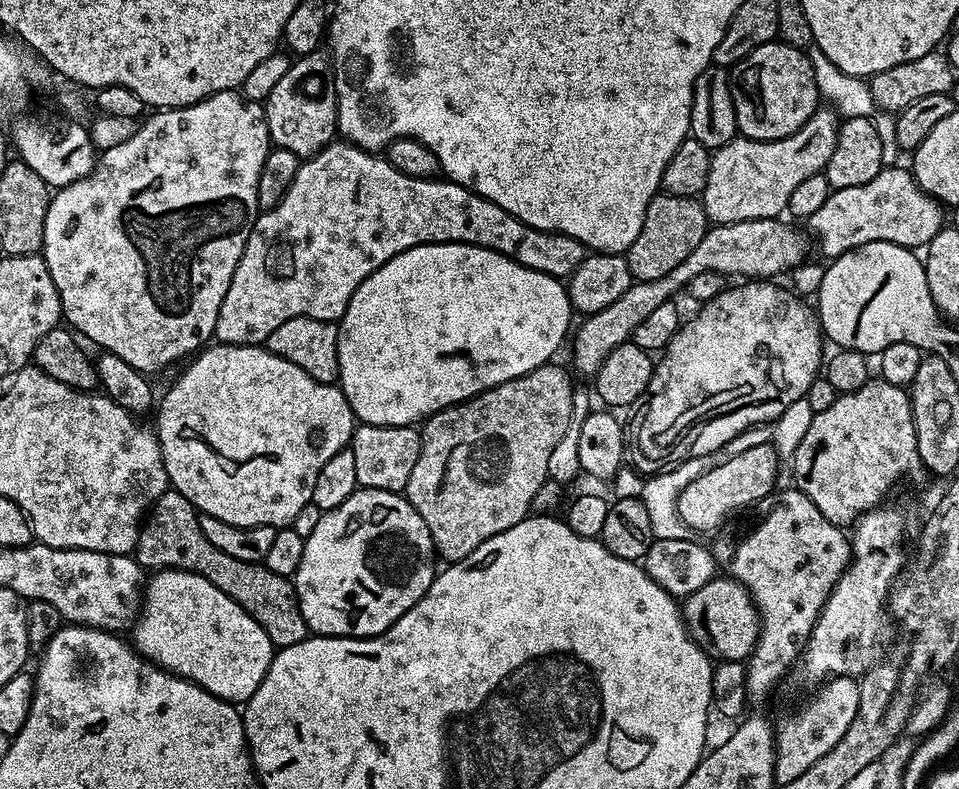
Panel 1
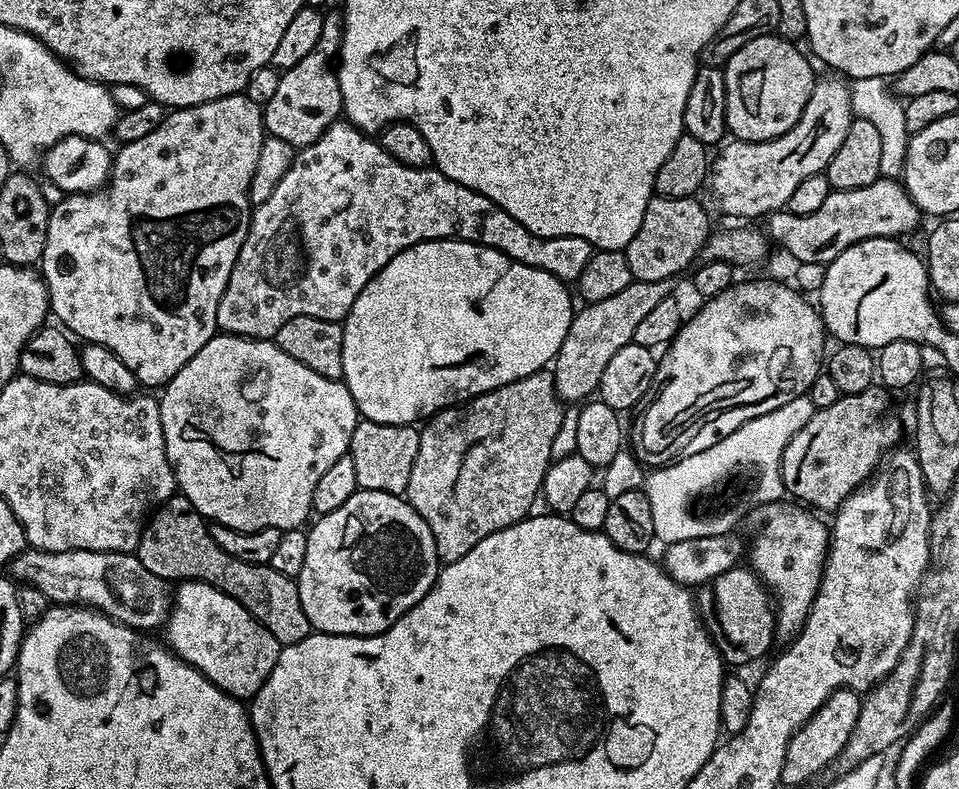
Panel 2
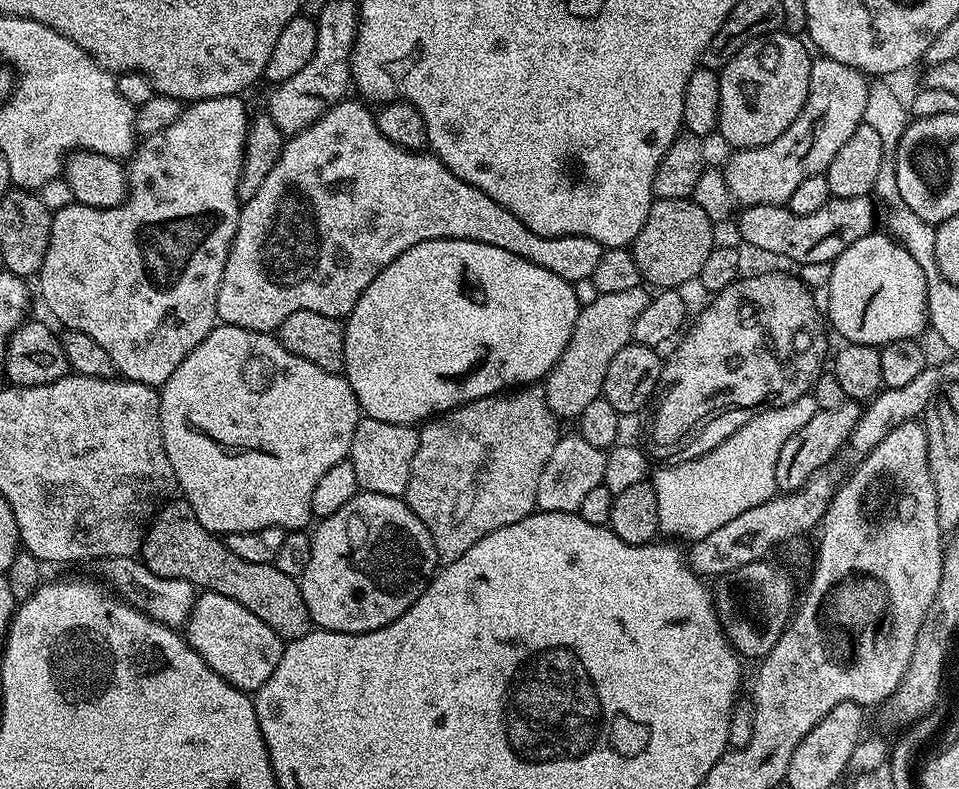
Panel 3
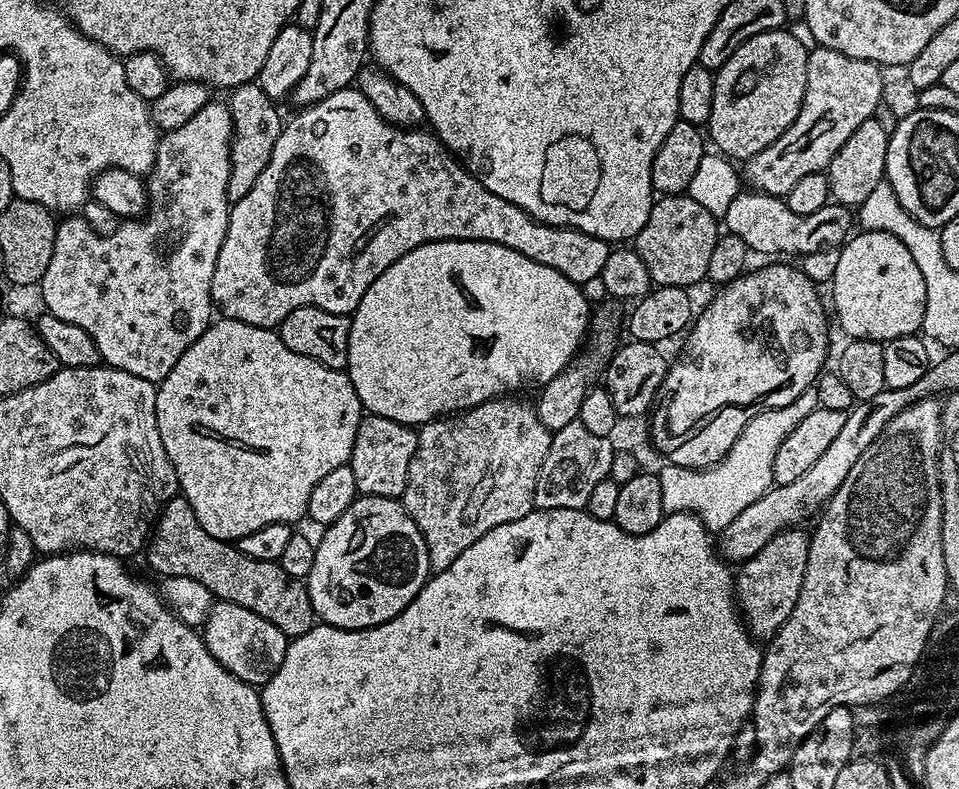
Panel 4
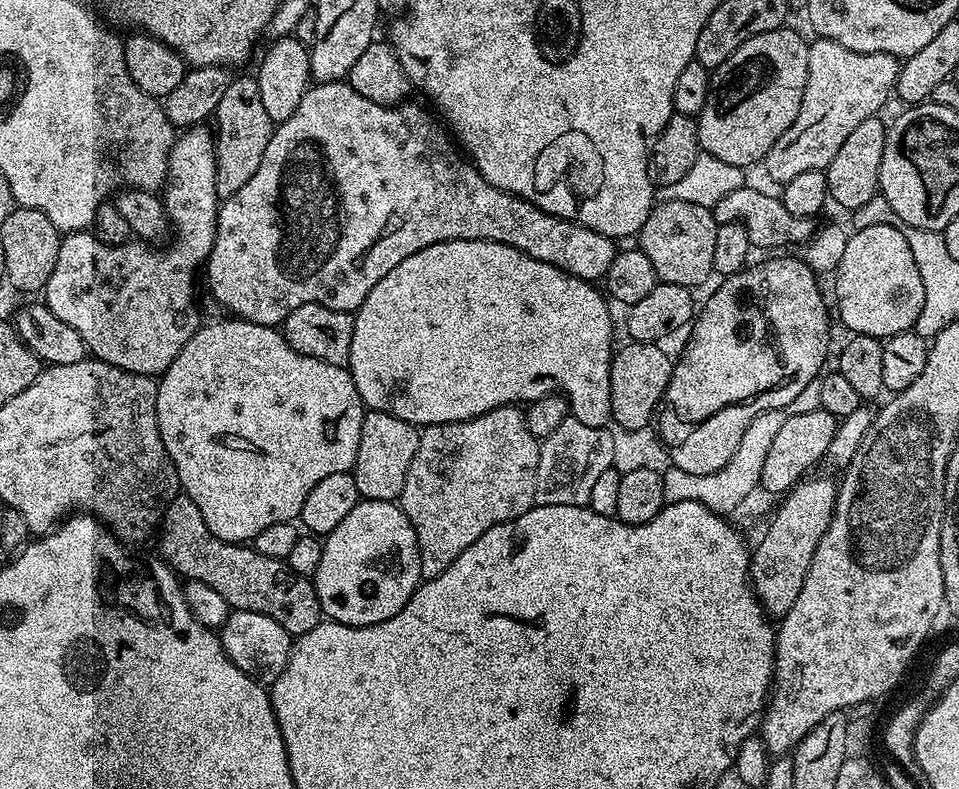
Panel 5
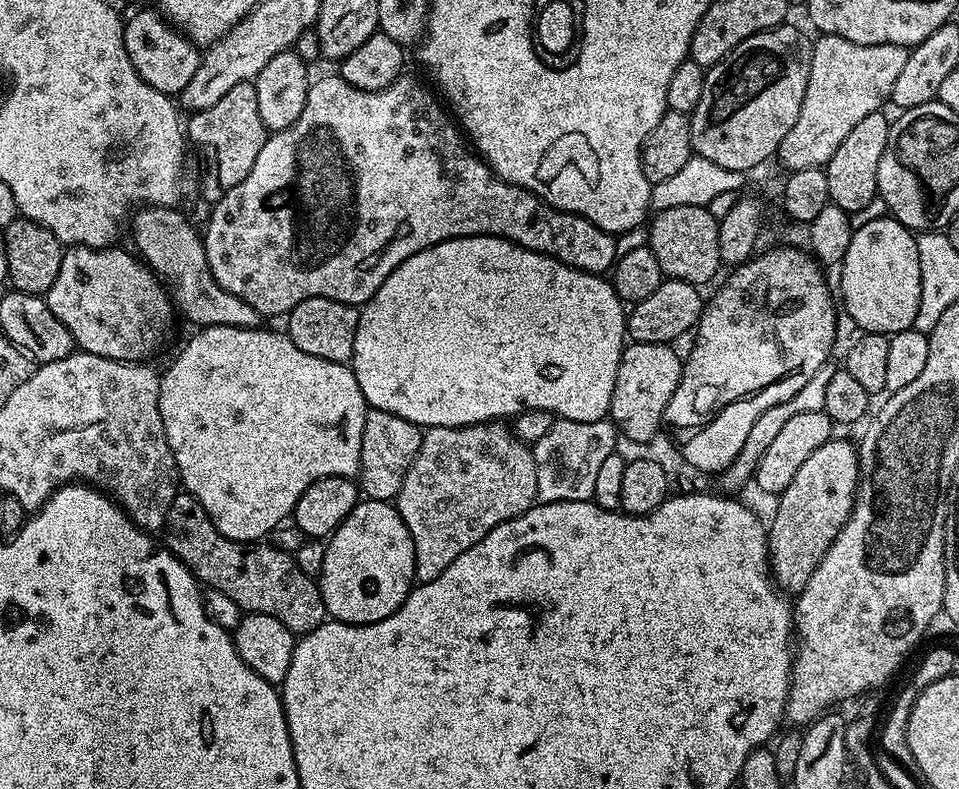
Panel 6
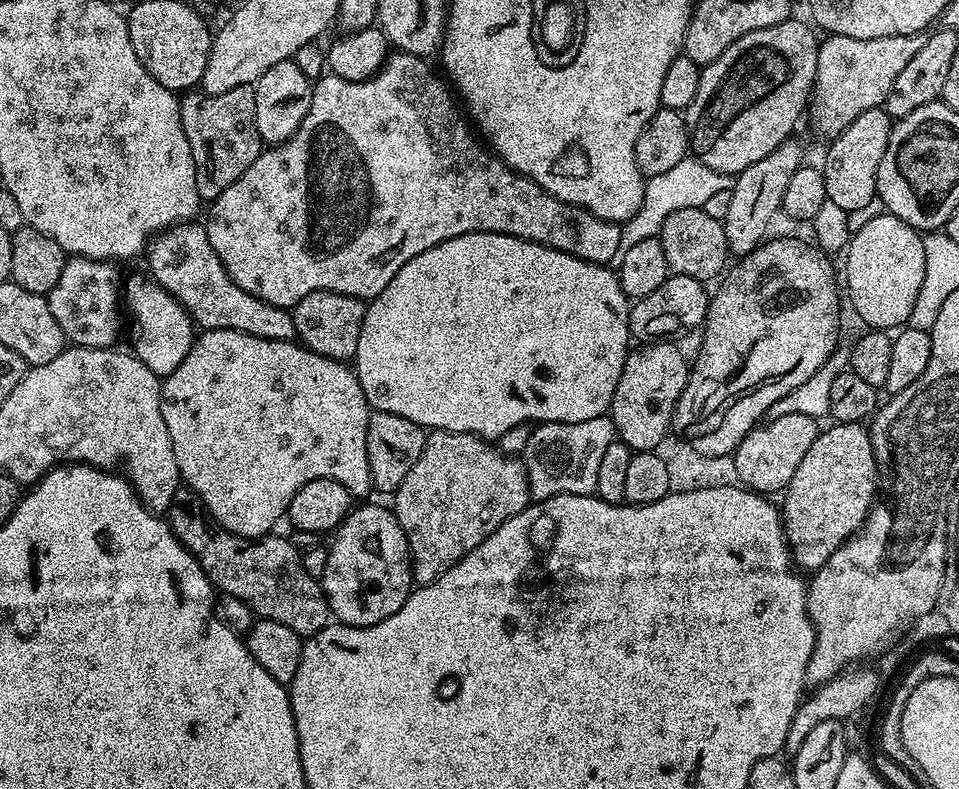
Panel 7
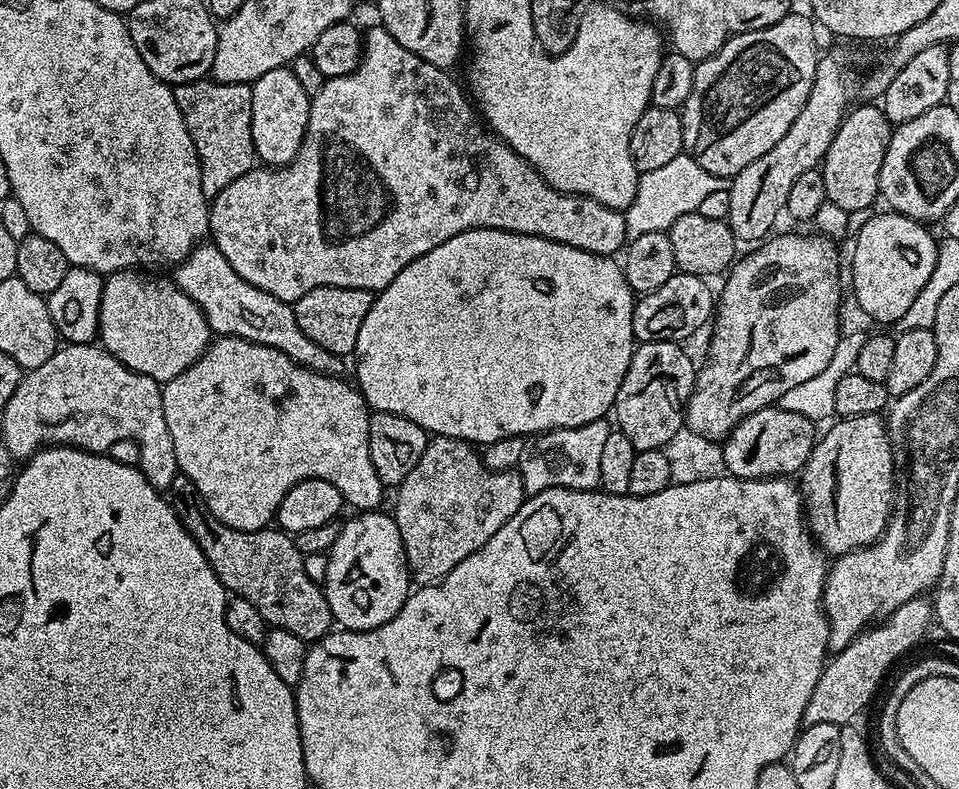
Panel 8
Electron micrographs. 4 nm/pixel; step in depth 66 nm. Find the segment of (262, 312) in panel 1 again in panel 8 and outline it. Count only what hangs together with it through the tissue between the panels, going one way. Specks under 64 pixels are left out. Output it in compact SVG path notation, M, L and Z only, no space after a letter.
M383 26L375 27L363 33L364 55L356 69L349 76L325 79L322 90L311 97L306 134L292 163L251 168L249 172L242 174L242 178L230 182L230 186L226 186L222 194L211 197L208 210L210 240L218 250L222 250L226 262L234 266L234 274L238 274L238 278L246 278L250 286L258 286L258 290L266 290L266 294L274 294L274 298L295 305L302 294L310 294L310 290L318 286L342 286L378 293L390 286L390 282L394 282L397 274L410 266L414 258L422 258L422 254L434 250L434 246L442 246L446 238L454 238L454 234L462 234L475 228L497 228L514 234L530 234L599 256L615 257L627 245L626 218L621 209L602 206L602 202L593 200L590 196L575 196L569 192L554 190L501 136L496 135L484 123L465 89L460 89L448 77L451 75L445 69L430 66L430 62L422 62L418 54L410 54L406 46L398 46L398 42L394 42L392 35Z

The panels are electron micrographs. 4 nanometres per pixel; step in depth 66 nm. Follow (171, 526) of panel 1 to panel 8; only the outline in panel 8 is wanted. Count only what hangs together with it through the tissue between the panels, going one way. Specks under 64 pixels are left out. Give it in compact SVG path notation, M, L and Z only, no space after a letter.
M179 474L174 478L170 496L172 508L182 526L186 526L190 538L198 542L202 554L206 554L206 562L210 562L214 574L218 574L222 586L232 596L246 598L246 602L251 602L272 628L290 630L290 634L306 642L320 640L333 631L332 611L324 597L324 589L310 582L304 565L305 555L299 552L295 539L289 533L276 526L253 532L234 530L218 522L218 518L214 518L204 505L203 498L196 493L194 482Z

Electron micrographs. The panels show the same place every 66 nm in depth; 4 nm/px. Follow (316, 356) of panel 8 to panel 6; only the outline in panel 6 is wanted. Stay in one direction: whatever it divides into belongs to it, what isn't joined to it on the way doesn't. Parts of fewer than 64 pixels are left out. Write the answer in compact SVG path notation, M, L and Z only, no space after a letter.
M140 206L135 209L130 225L132 224L132 240L136 243L135 251L139 259L143 260L167 285L175 309L190 323L196 324L192 326L257 327L262 320L260 313L254 310L254 306L246 306L246 302L222 290L208 265L201 229L199 227L196 229L182 213L176 211L180 210L175 207L151 206Z

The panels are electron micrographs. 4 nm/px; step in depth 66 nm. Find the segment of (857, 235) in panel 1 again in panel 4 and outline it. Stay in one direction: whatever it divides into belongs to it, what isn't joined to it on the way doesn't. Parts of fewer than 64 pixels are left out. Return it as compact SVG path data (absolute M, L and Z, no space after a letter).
M744 190L734 198L722 217L731 235L742 238L746 242L749 253L764 258L776 258L781 252L784 258L799 258L806 254L821 252L823 248L840 248L849 239L854 228L854 216L843 204L829 202L822 210L814 210L814 214L794 214L790 210L787 199L779 196L767 196L764 192Z

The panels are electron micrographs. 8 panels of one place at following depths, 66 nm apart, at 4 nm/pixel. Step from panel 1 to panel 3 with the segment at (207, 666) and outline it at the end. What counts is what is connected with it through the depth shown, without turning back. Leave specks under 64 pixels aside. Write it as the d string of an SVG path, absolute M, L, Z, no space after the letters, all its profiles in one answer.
M207 590L197 595L192 612L186 625L188 645L197 652L230 686L249 694L255 694L260 687L274 674L278 658L282 658L285 641L277 632L270 630L262 618L254 618L246 606L234 602L217 592Z

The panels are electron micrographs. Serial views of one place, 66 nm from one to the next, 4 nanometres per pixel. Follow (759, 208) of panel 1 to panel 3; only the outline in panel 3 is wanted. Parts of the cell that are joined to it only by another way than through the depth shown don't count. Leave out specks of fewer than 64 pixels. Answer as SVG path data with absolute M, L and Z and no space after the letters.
M820 56L813 59L812 73L810 74L810 87L808 88L808 97L802 106L802 110L798 114L798 118L788 129L778 138L774 138L774 142L763 144L757 148L742 148L731 153L732 157L728 160L728 165L722 168L722 173L725 178L726 186L729 188L729 194L732 195L733 201L737 205L747 206L750 204L778 204L781 206L787 205L790 194L794 194L796 187L802 183L802 178L810 178L811 176L819 176L827 173L830 162L834 162L834 154L838 154L838 150L850 138L850 134L854 134L854 130L858 130L858 126L864 123L864 115L866 114L866 98L870 87L869 77L864 73L854 70L854 66L846 66L843 62L834 62L828 56Z

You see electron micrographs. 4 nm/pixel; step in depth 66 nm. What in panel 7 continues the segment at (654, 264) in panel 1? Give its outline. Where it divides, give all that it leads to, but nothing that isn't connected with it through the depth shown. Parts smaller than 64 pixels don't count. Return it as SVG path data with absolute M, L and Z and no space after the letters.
M704 207L677 210L670 214L661 226L658 239L662 242L662 251L666 254L669 273L678 276L694 278L701 282L709 282L708 280L712 279L715 281L725 271L730 260L724 221L710 218Z

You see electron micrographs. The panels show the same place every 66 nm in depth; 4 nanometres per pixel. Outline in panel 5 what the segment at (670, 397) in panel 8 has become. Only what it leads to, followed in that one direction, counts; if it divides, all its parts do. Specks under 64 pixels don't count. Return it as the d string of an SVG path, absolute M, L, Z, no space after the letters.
M628 342L625 348L617 347L612 354L610 366L610 406L615 426L626 430L642 431L653 423L664 398L664 391L672 377L673 361L668 358L654 342Z

